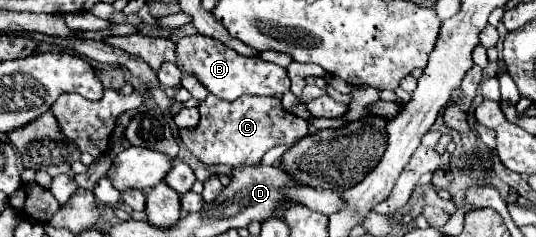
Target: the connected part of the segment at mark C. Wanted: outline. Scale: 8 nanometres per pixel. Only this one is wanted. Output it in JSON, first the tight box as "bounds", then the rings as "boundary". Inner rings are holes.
{"bounds":[180,94,310,166],"boundary":[[[208,94],[198,110],[198,126],[182,128],[180,140],[206,166],[258,164],[262,156],[276,144],[292,146],[310,132],[308,122],[284,110],[280,98],[274,96],[240,96],[234,102],[226,102],[214,94]]]}

